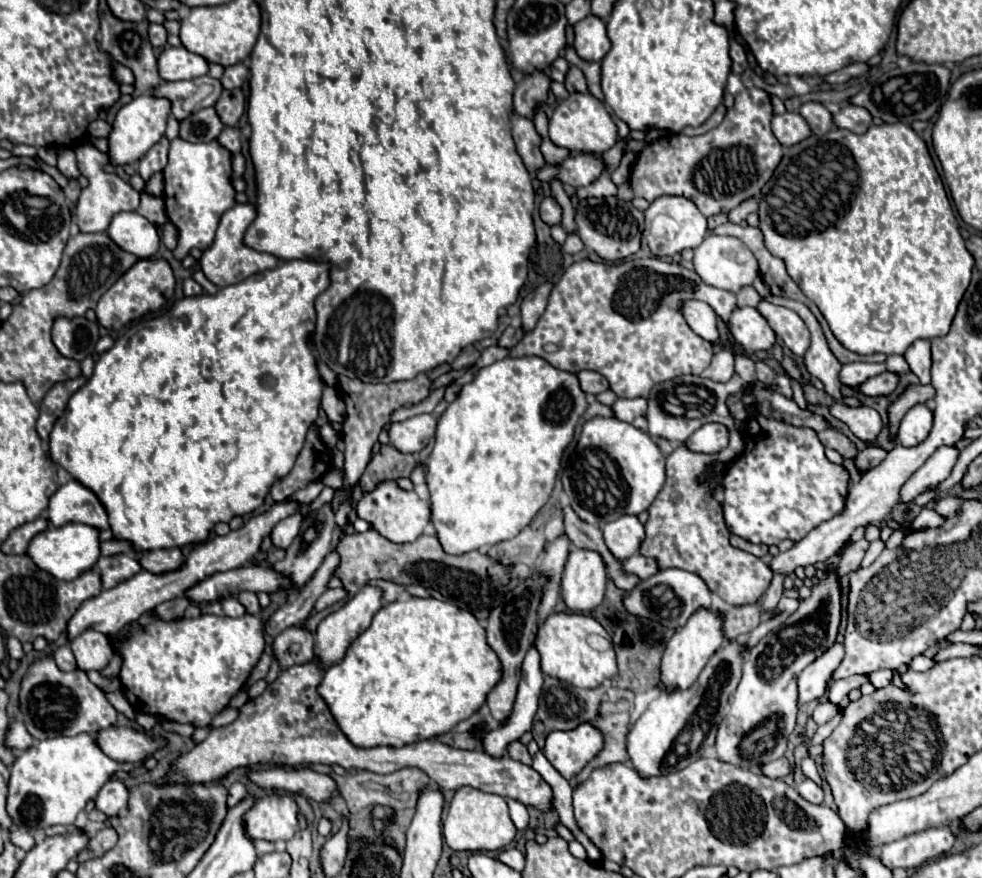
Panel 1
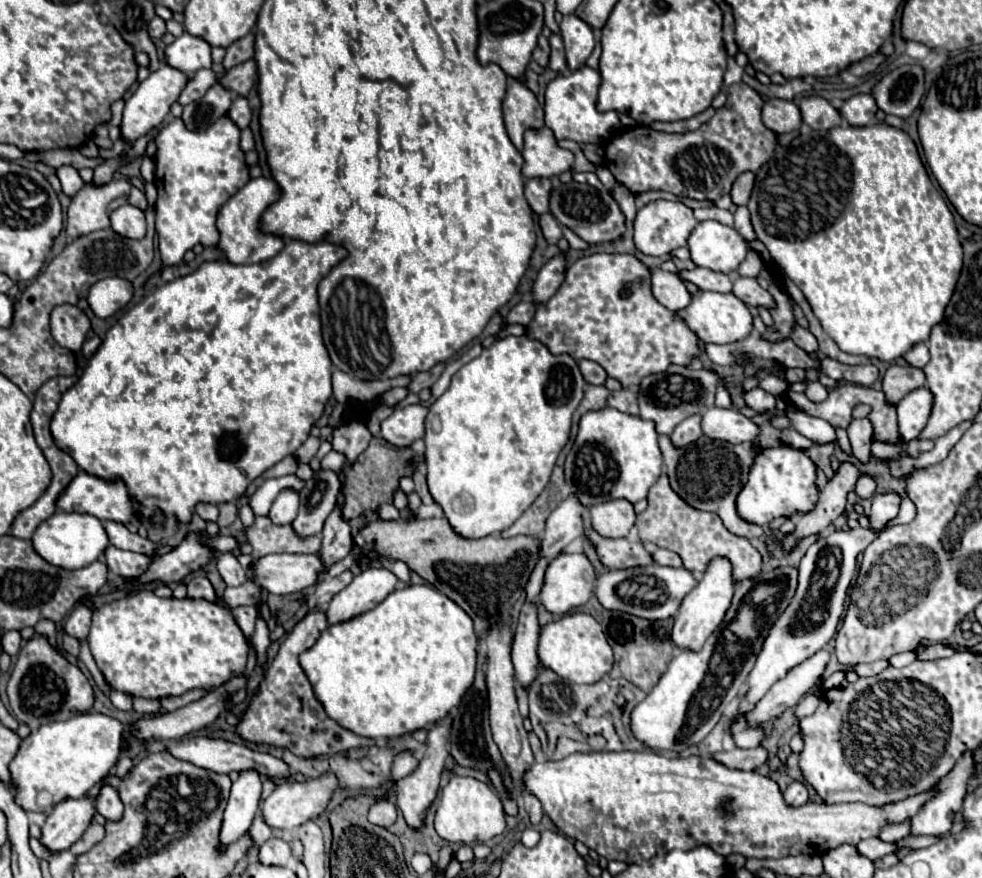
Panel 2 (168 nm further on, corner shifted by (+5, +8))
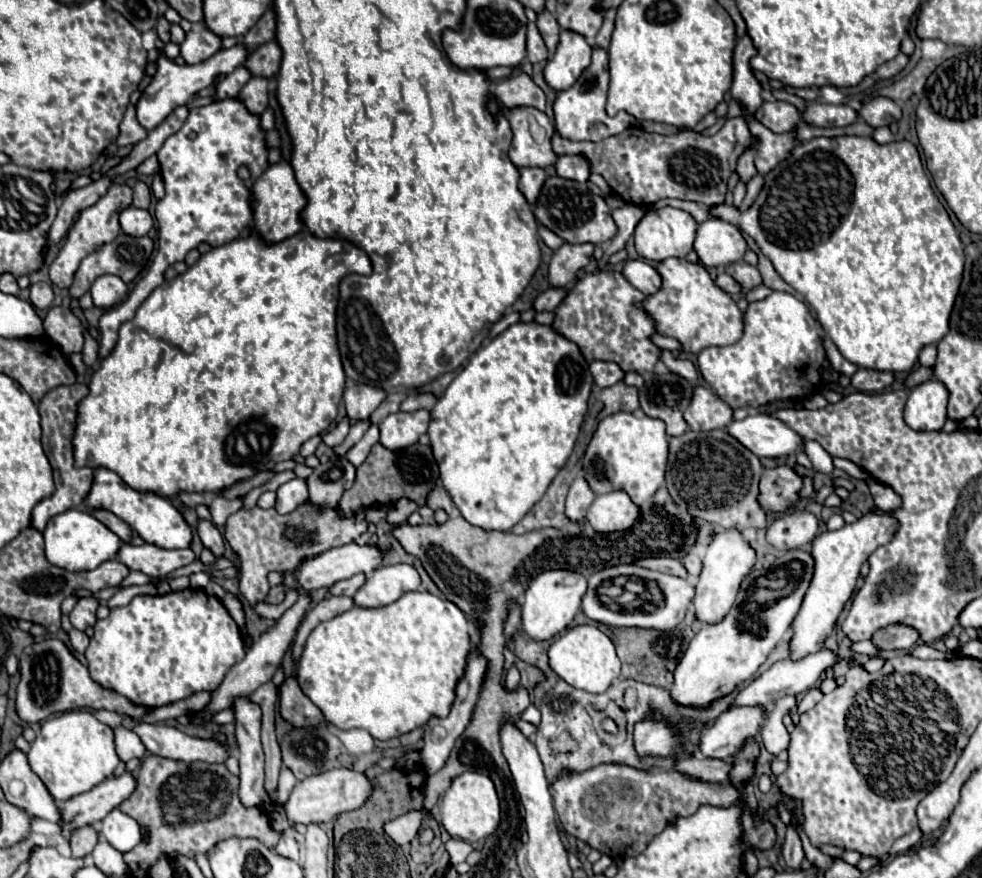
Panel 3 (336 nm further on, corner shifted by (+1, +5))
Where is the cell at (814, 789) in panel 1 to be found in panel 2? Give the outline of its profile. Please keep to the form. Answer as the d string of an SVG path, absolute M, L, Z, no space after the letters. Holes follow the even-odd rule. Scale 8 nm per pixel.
M801 782L789 784L789 788L783 792L783 798L789 806L803 806L807 802L807 786Z

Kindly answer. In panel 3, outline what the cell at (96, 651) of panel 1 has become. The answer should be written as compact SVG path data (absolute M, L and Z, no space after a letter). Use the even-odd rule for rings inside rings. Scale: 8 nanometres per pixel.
M83 597L83 599L79 599L79 603L75 605L75 609L73 609L71 615L69 615L71 625L73 625L75 629L79 629L79 631L85 631L87 627L93 627L95 621L97 621L97 617L95 617L97 607L99 607L99 603L97 603L97 599L93 599L93 597Z

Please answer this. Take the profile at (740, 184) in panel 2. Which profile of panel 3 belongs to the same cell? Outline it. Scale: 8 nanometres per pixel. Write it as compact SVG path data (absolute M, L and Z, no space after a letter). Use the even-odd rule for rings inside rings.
M747 149L741 157L739 157L739 163L737 163L737 175L743 183L749 183L755 175L757 175L757 169L755 169L755 163L753 163L753 151Z

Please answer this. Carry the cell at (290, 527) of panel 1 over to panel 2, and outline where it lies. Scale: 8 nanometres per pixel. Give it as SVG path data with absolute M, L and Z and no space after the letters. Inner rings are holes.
M285 488L275 498L269 510L269 518L277 524L291 524L297 516L297 508L299 508L299 492L295 492L293 488Z

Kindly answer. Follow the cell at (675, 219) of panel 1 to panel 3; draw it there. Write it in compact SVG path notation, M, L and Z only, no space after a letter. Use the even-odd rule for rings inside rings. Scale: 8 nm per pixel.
M661 207L655 211L649 211L637 225L635 229L635 249L639 257L647 261L663 261L669 257L685 257L693 249L693 239L695 239L697 223L695 219L681 209L673 207Z

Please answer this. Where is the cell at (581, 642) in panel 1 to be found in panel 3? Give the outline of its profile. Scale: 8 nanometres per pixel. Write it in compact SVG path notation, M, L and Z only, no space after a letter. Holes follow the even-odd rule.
M577 625L571 627L563 637L559 637L547 651L549 655L549 667L569 685L591 691L591 693L603 693L611 681L619 675L621 663L615 653L615 647L611 639L597 629L595 625Z

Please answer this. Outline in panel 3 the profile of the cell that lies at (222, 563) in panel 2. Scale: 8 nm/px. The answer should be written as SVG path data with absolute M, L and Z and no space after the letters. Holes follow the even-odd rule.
M199 521L197 531L199 531L199 537L201 537L203 545L205 545L217 559L221 559L221 557L225 555L225 541L223 541L221 533L217 531L217 527L215 527L211 521Z

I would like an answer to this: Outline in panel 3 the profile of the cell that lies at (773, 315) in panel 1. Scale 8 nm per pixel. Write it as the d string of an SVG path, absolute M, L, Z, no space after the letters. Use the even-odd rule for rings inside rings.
M745 261L729 265L725 271L743 287L743 293L749 293L751 289L763 285L763 279L761 279L761 273L757 271L757 267L747 265Z

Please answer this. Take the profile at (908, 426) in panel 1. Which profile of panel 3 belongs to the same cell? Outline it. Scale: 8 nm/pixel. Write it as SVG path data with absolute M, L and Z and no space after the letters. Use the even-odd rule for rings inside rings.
M929 379L909 393L905 423L917 431L937 431L947 421L947 389L937 379Z

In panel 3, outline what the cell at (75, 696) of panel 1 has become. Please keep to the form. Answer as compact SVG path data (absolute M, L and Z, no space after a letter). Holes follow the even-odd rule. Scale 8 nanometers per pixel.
M45 639L25 647L19 657L19 675L21 679L17 685L15 709L19 719L25 723L41 723L51 715L75 709L109 709L125 713L129 717L141 717L147 713L145 707L133 705L123 695L97 685L89 677L87 667L81 665L59 639Z

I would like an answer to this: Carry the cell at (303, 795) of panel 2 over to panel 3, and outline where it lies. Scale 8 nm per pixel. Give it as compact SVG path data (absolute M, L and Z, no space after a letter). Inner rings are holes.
M331 769L313 777L307 777L303 781L299 781L289 799L283 803L283 809L287 813L289 823L325 823L331 821L333 817L337 817L343 811L353 811L357 807L361 807L365 803L365 799L371 793L371 783L363 773L351 771L351 769Z

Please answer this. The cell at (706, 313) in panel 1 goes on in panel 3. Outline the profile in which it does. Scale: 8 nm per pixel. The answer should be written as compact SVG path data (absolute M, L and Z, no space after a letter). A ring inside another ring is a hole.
M627 261L623 275L645 295L657 293L657 289L661 289L661 277L657 277L657 269L645 261Z

